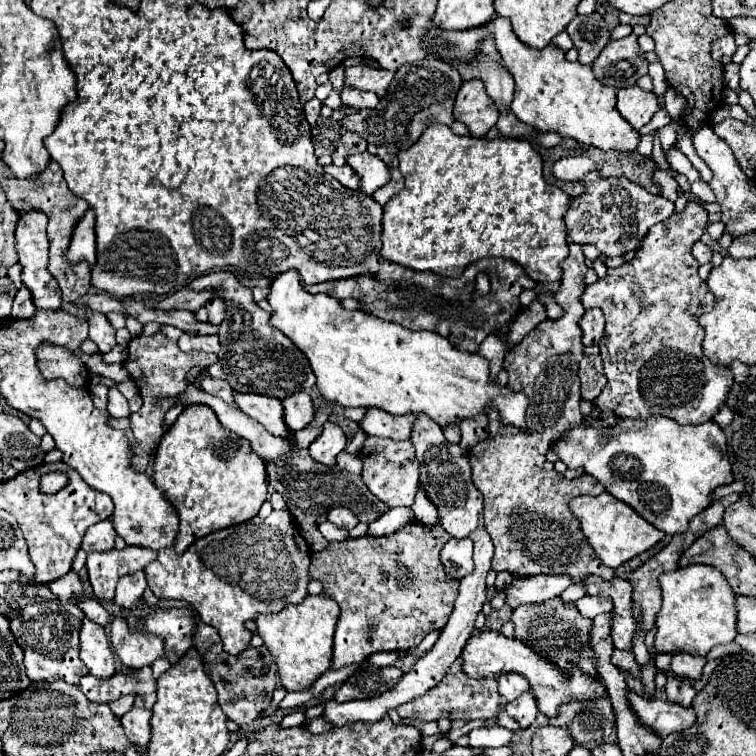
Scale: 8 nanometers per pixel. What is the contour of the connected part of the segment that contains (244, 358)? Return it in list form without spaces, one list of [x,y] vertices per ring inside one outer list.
[[[220,270],[194,278],[188,284],[194,292],[210,290],[212,296],[218,296],[226,302],[228,316],[224,318],[220,340],[222,354],[218,354],[218,364],[208,368],[212,378],[220,378],[230,382],[236,392],[252,392],[274,398],[288,398],[300,390],[310,390],[316,384],[314,372],[306,360],[306,356],[276,328],[270,326],[270,314],[260,310],[252,298],[252,290],[244,286],[234,272]]]

